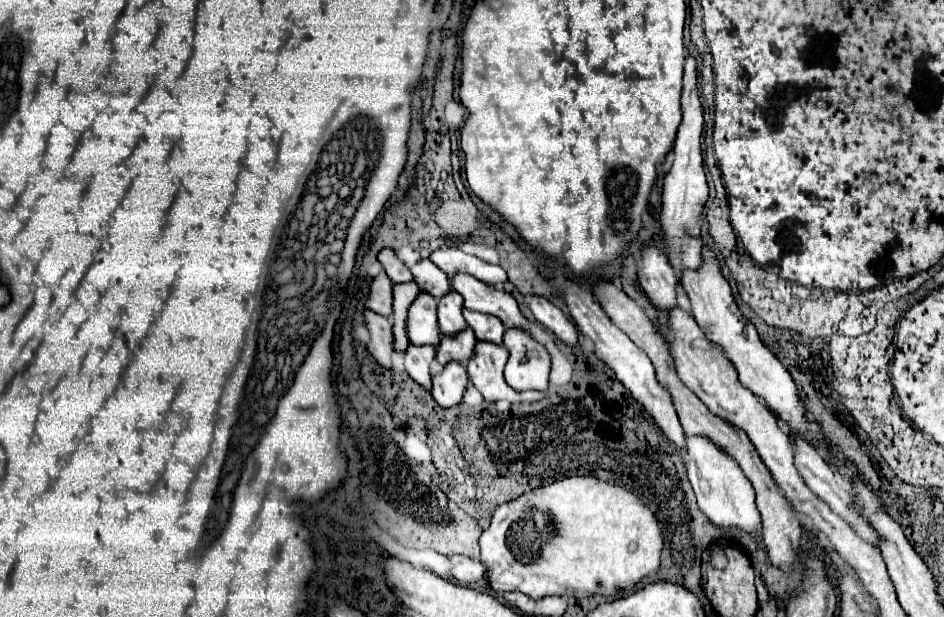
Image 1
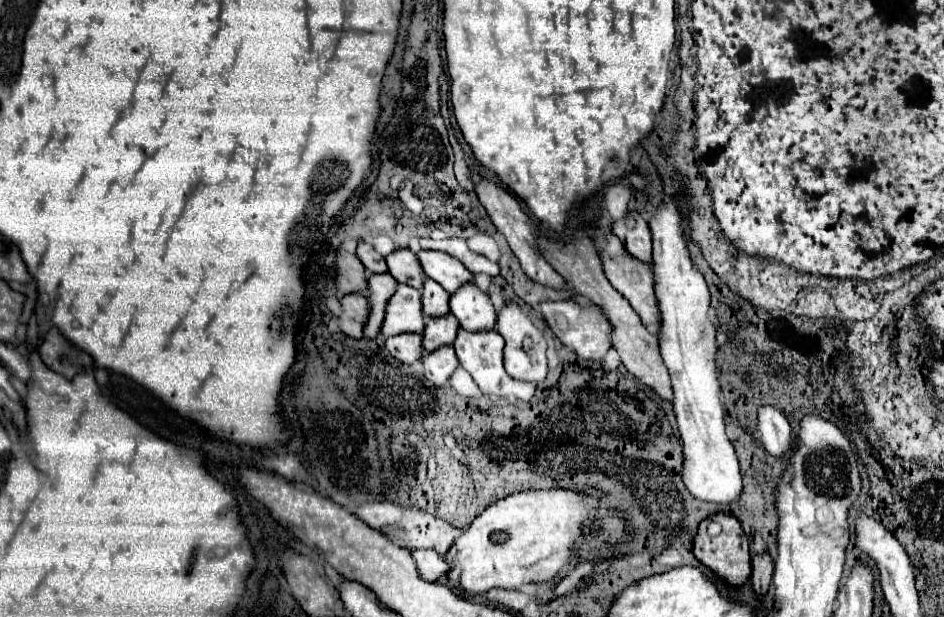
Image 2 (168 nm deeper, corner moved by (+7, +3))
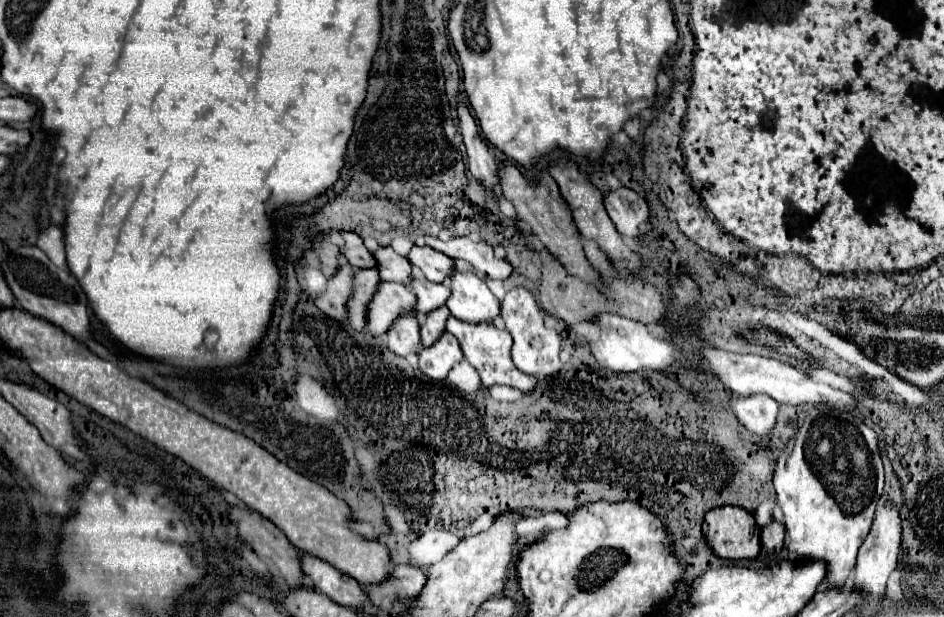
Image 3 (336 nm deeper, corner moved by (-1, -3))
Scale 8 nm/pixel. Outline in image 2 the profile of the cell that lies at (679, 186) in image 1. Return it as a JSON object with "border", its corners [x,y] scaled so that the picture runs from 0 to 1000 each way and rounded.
{"border":[[[706,324],[697,334],[697,347],[689,360],[691,373],[691,441],[693,441],[693,470],[699,502],[699,532],[697,532],[697,554],[699,554],[699,577],[708,596],[712,629],[714,629],[714,665],[718,677],[720,710],[725,716],[725,781],[733,804],[742,810],[754,814],[778,814],[786,797],[786,771],[784,752],[778,736],[778,723],[767,700],[767,655],[763,645],[763,619],[761,619],[761,590],[758,590],[758,532],[750,512],[752,499],[752,473],[746,457],[746,447],[735,434],[731,421],[731,408],[722,386],[722,353],[716,337],[714,324]]]}

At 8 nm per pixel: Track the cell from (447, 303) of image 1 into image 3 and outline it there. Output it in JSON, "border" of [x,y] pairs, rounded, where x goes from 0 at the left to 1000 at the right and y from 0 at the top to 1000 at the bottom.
{"border":[[[439,447],[436,454],[436,473],[443,480],[441,502],[451,512],[460,499],[466,499],[477,483],[477,467],[472,460],[460,460],[456,454],[449,454],[447,447]]]}

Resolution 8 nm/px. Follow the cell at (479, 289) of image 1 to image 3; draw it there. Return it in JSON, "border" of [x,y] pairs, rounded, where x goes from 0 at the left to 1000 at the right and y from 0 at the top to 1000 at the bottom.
{"border":[[[439,399],[432,412],[432,421],[443,431],[451,454],[456,457],[472,457],[481,441],[481,421],[468,408],[458,405],[456,399]]]}

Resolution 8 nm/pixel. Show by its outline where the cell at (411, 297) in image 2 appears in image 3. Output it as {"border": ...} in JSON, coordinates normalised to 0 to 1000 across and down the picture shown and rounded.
{"border":[[[405,457],[390,496],[388,535],[396,545],[407,545],[413,535],[413,525],[417,525],[417,519],[422,519],[422,512],[428,512],[430,506],[443,512],[439,473],[419,457]]]}

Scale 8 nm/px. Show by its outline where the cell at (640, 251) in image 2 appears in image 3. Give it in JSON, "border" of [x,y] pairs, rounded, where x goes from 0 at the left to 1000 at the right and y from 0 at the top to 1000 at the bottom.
{"border":[[[657,305],[655,311],[646,311],[640,321],[640,334],[659,382],[674,389],[680,386],[682,376],[678,373],[678,363],[686,360],[686,331],[678,314],[665,305]]]}

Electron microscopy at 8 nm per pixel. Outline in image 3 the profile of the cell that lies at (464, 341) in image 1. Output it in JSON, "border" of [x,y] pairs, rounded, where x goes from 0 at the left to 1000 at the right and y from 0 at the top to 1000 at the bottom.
{"border":[[[472,496],[460,502],[453,509],[451,519],[447,519],[445,541],[447,541],[447,561],[458,561],[466,551],[466,545],[472,538],[472,519],[477,515],[477,502]]]}

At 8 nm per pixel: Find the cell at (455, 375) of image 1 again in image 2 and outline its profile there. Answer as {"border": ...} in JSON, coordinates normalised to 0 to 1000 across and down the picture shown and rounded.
{"border":[[[466,561],[464,567],[451,574],[447,580],[449,609],[462,626],[470,626],[479,603],[485,596],[485,580],[479,561]]]}

